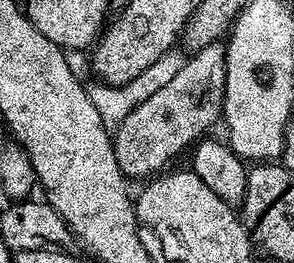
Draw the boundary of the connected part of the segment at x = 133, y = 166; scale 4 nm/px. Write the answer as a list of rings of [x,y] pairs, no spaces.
[[[220,43],[195,50],[170,83],[158,87],[146,103],[138,103],[134,111],[121,116],[120,126],[114,129],[112,146],[125,177],[148,179],[159,174],[168,167],[163,165],[170,164],[184,148],[195,146],[207,134],[204,132],[221,120],[226,87],[224,50],[225,46]]]

